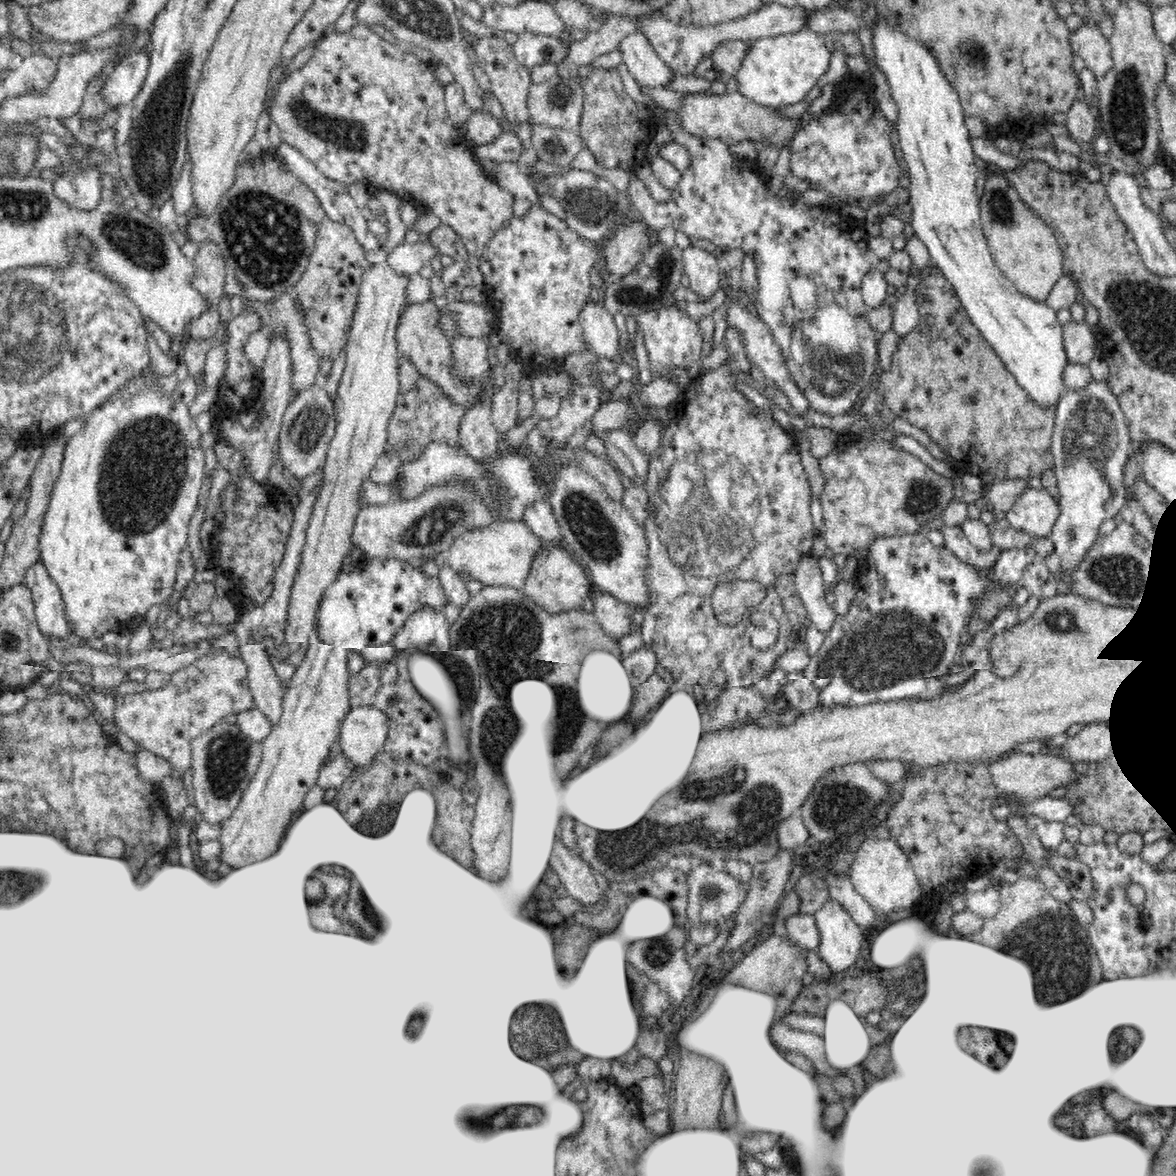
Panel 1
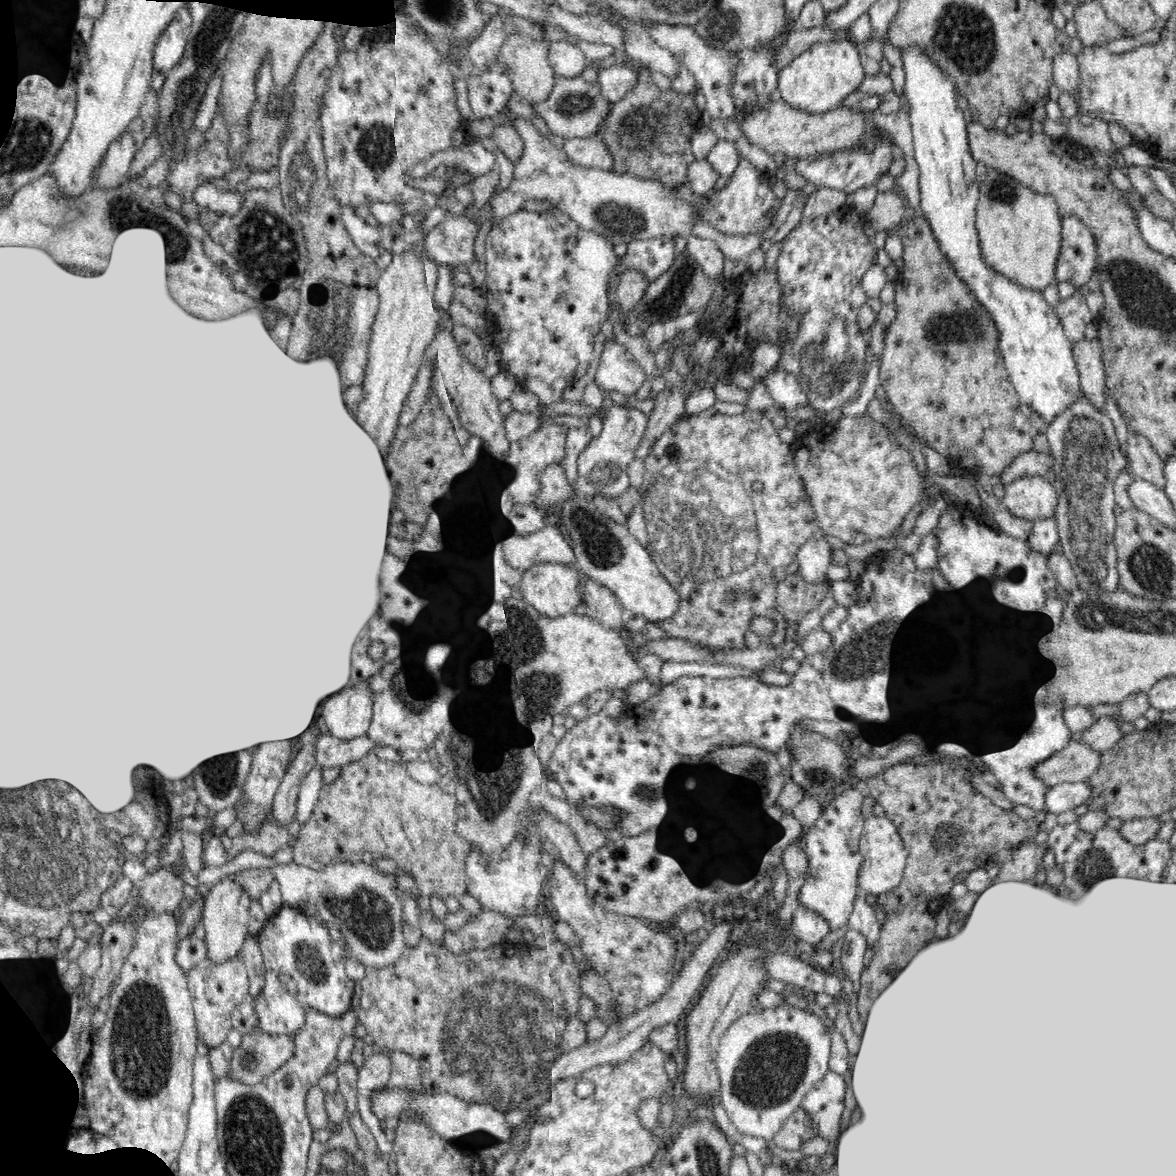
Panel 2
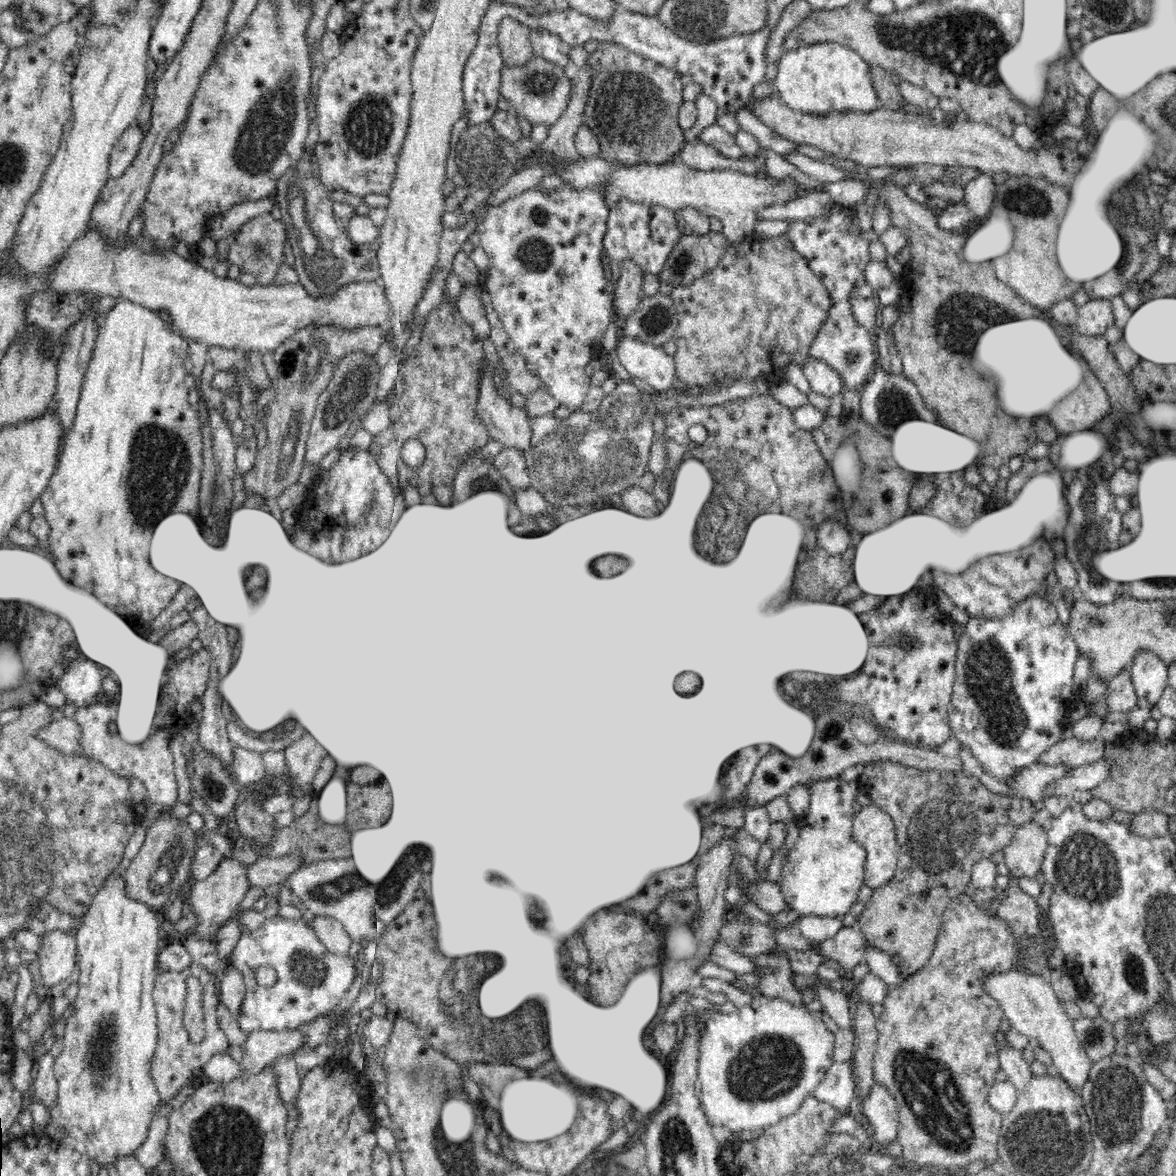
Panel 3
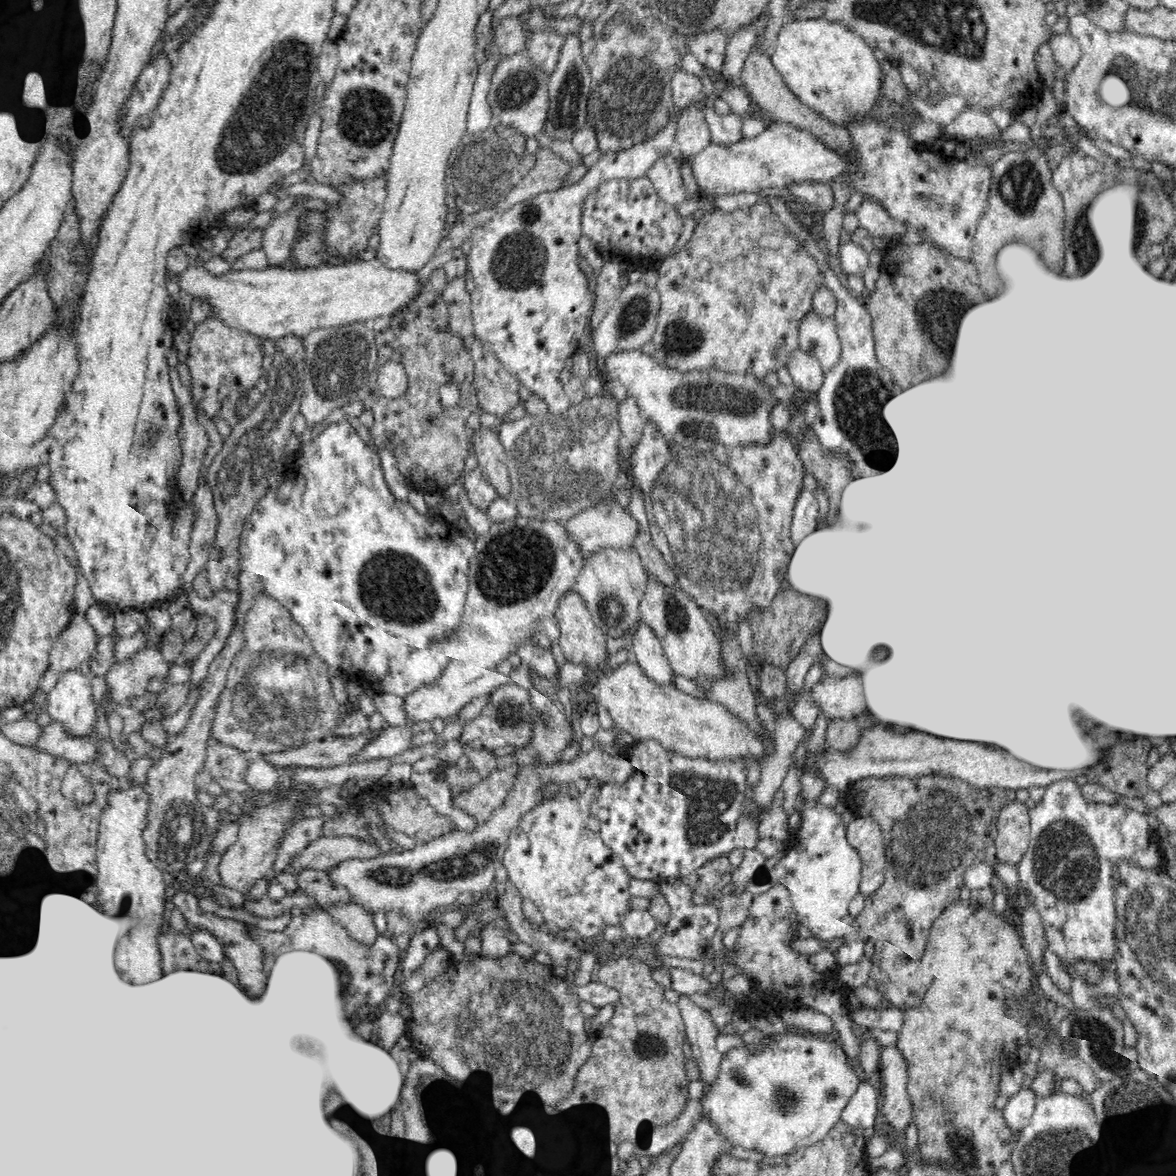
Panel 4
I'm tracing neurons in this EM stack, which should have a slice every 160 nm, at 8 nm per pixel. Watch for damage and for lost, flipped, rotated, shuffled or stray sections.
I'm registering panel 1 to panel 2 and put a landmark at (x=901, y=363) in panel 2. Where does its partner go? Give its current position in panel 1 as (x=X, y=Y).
(x=905, y=369)

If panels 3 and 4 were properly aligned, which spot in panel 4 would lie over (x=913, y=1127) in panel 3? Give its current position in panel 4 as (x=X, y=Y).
(x=928, y=1155)

